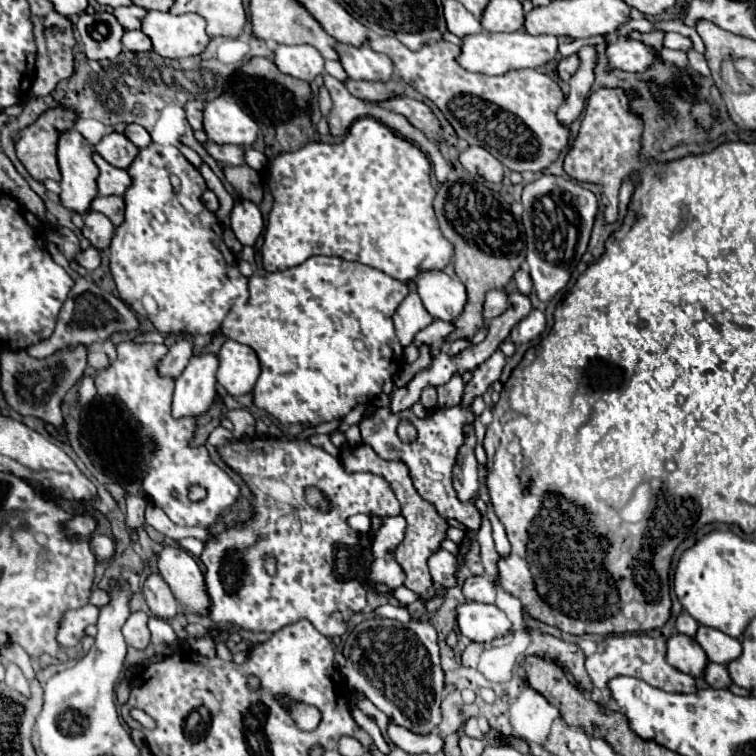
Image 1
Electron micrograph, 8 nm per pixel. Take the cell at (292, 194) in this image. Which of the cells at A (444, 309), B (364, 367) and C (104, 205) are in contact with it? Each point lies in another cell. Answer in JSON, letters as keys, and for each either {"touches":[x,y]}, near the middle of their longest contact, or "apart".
{"A":{"touches":[428,270]},"B":{"touches":[339,258]},"C":"apart"}

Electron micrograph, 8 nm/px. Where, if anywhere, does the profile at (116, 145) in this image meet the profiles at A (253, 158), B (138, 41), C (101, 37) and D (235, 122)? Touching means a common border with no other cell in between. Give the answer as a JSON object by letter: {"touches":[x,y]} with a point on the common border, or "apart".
{"A":"apart","B":"apart","C":"apart","D":"apart"}

